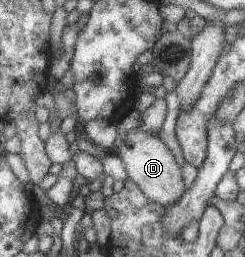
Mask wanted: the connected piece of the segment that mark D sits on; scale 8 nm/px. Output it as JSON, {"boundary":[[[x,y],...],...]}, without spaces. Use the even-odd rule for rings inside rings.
{"boundary":[[[142,128],[128,132],[115,154],[119,156],[128,178],[137,183],[143,194],[154,200],[155,203],[168,207],[179,201],[185,192],[181,169],[171,150],[157,135],[152,136]]]}

